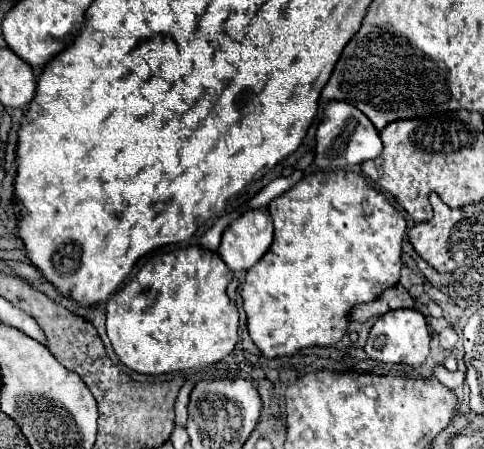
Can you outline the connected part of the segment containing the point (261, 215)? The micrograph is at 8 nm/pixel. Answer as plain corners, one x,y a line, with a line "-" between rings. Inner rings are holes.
265,207
251,209
235,219
221,237
219,255
235,271
251,269
273,243
273,221

